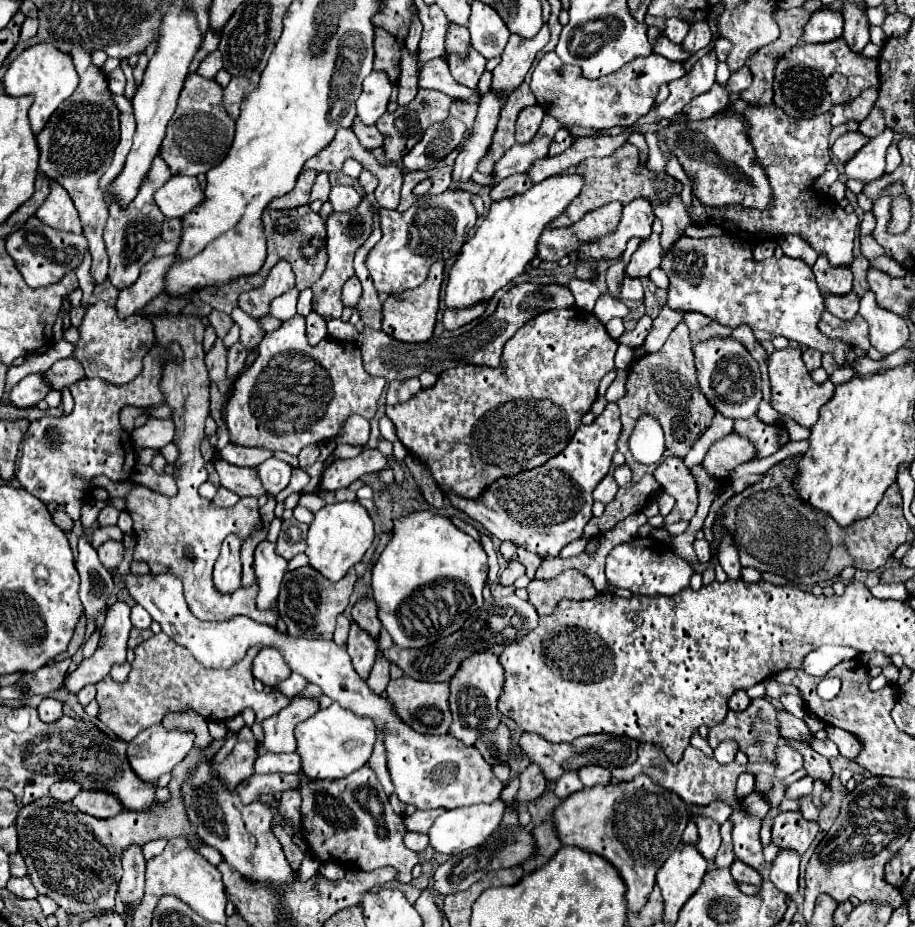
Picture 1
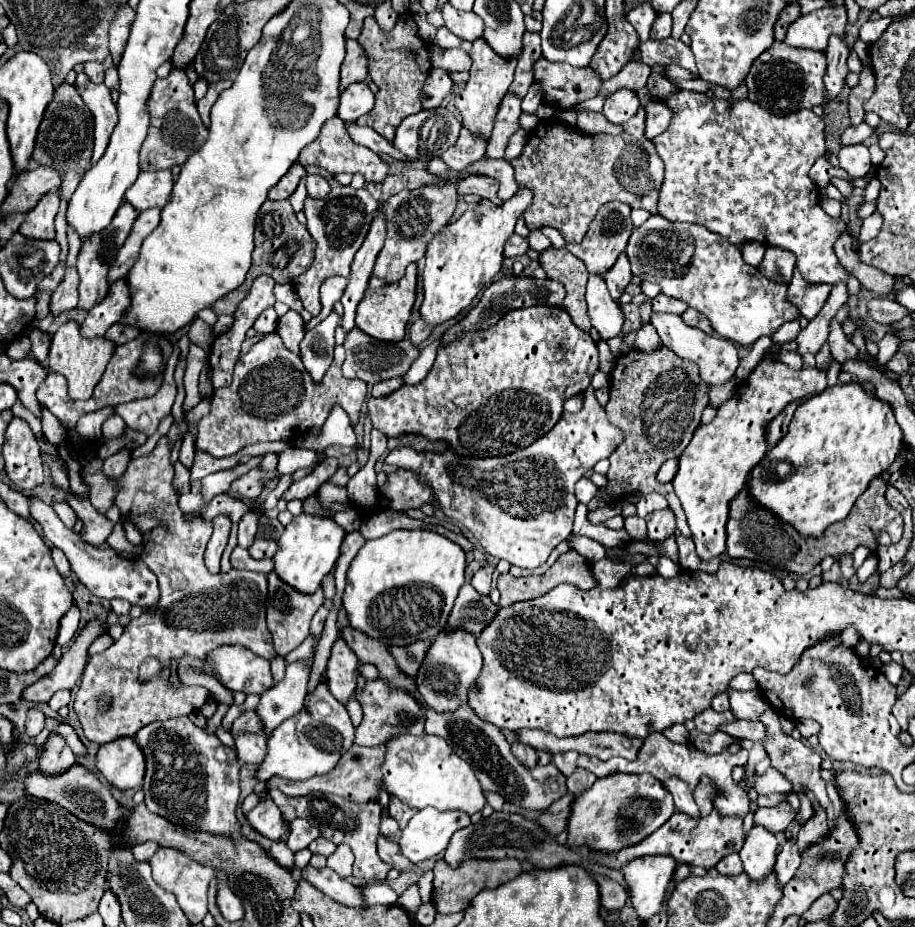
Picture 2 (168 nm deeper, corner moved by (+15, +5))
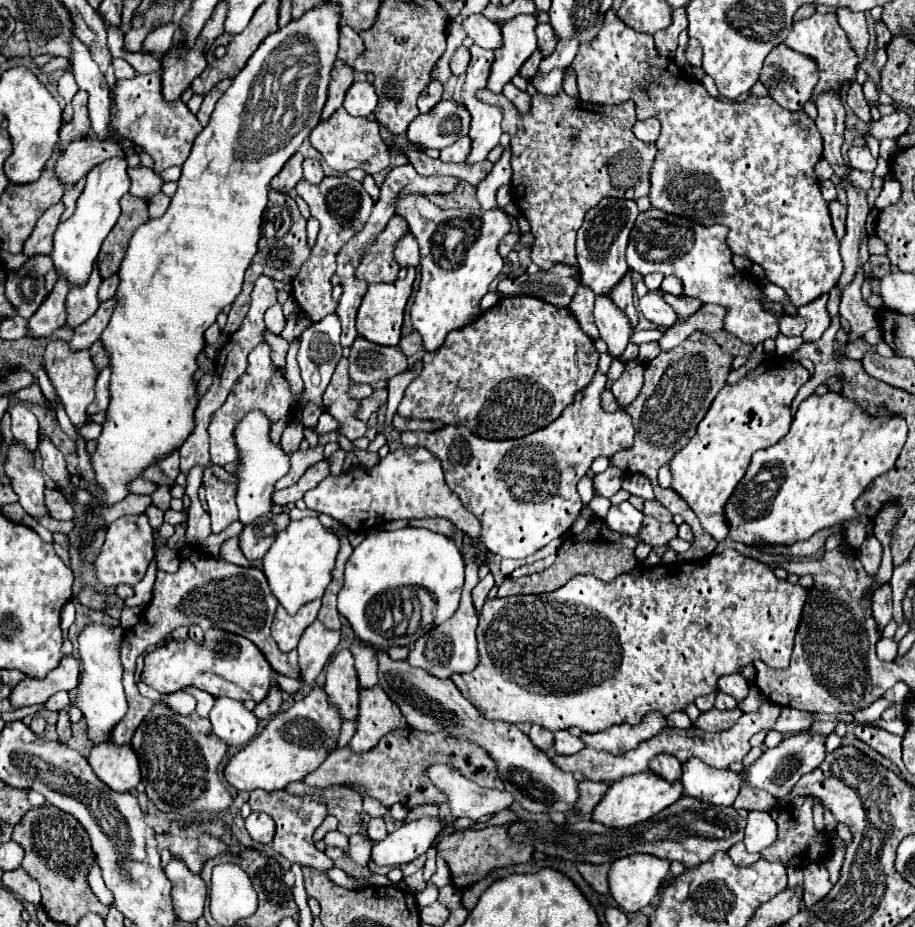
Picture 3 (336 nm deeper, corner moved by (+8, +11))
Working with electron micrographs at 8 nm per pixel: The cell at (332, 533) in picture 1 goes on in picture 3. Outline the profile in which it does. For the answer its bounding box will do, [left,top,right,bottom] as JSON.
[262,518,338,614]

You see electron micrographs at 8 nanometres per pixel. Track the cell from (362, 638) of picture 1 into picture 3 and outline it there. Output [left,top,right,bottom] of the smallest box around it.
[326,650,358,718]

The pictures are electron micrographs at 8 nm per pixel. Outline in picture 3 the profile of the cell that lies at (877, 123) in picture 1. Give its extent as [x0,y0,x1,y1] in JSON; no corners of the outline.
[846,82,870,122]

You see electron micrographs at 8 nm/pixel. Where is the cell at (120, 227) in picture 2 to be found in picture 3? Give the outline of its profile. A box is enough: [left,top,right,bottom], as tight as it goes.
[66,262,102,328]

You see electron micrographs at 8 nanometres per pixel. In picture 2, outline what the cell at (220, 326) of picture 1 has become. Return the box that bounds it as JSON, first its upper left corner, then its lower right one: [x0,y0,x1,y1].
[187,320,213,350]

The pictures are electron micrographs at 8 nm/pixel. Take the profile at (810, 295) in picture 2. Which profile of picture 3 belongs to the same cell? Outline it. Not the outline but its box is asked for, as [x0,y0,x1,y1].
[798,294,830,342]

